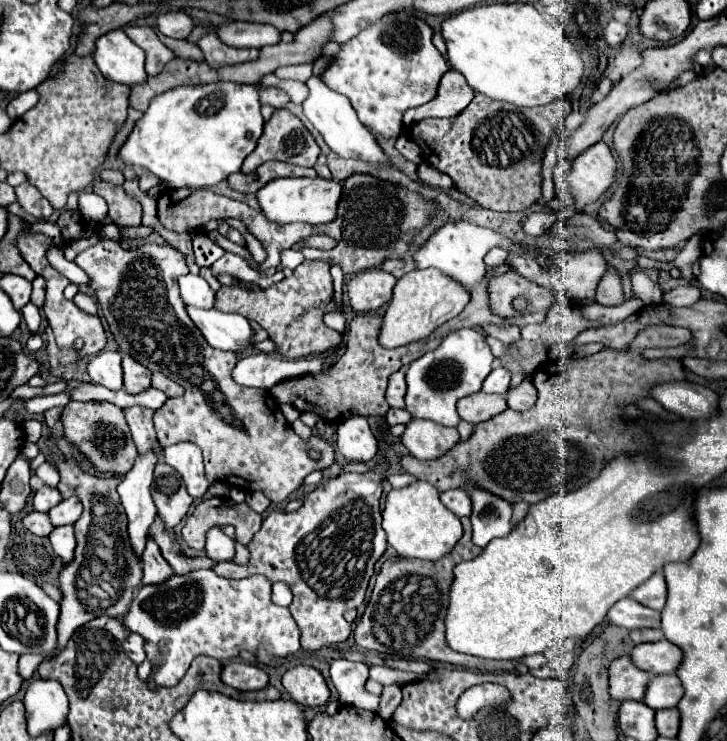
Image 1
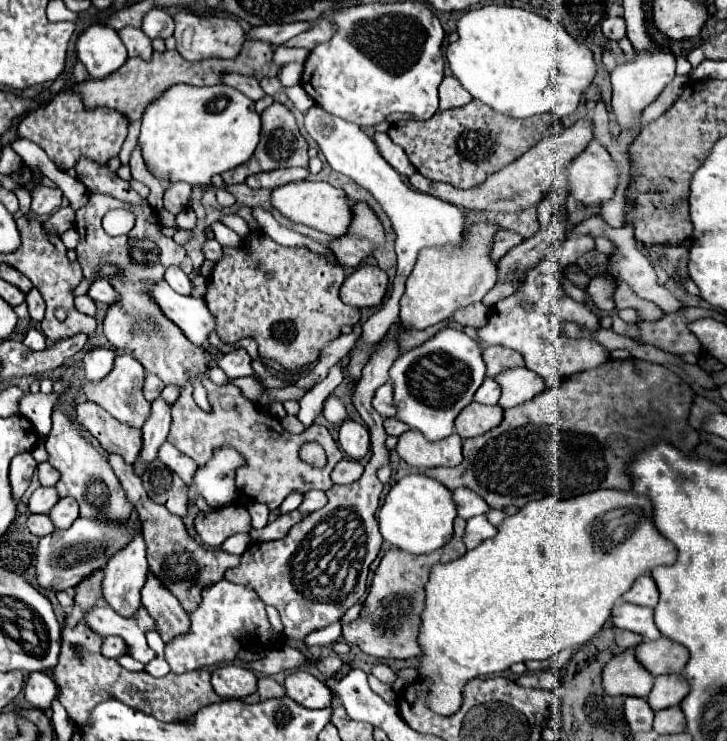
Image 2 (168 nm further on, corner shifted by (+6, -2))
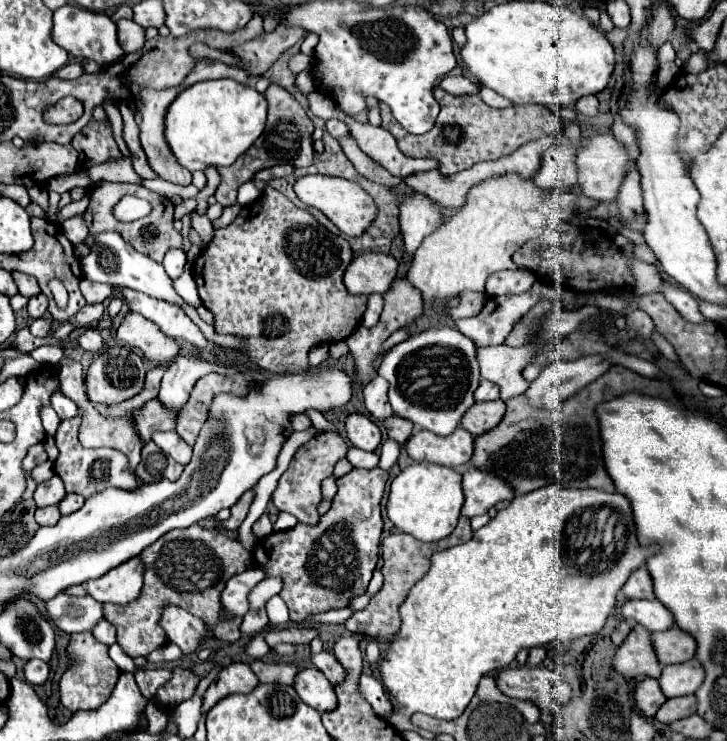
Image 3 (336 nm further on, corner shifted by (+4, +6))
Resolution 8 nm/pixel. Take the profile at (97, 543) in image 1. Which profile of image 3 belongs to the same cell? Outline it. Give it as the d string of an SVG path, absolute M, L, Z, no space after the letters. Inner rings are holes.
M78 408L78 416L62 420L58 430L56 430L56 446L60 450L56 462L54 462L54 472L62 478L64 486L70 488L72 492L90 498L104 488L122 488L122 490L136 490L136 478L128 468L128 460L124 454L112 450L112 448L84 448L78 440L78 430L82 424L82 410Z

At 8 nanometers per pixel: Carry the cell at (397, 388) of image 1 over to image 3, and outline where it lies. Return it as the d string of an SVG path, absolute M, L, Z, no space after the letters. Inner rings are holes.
M376 376L364 388L364 404L366 404L368 412L378 420L386 420L388 416L394 414L390 402L388 402L388 382L382 376Z

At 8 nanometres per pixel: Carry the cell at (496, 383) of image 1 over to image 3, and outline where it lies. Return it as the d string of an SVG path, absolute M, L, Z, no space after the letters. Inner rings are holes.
M482 380L480 386L476 388L476 394L474 394L476 400L496 400L498 398L498 386L488 382L488 380Z

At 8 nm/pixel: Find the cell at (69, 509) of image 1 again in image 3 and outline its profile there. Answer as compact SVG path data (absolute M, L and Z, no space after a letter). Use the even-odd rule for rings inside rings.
M66 494L64 500L58 504L58 508L60 508L62 516L66 516L66 514L72 514L72 512L80 510L82 504L84 504L84 498L82 496L78 496L78 494Z

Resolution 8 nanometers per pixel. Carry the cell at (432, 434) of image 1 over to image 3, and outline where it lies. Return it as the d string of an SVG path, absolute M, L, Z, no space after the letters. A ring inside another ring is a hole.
M458 426L450 436L438 436L428 430L414 430L404 444L408 456L416 462L430 462L448 468L468 464L474 450L474 438L468 430Z

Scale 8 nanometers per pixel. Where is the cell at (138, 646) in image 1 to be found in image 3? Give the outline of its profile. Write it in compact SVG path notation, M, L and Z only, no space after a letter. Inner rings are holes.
M100 620L98 626L92 630L92 634L96 636L98 642L102 642L106 646L112 646L116 642L116 628L108 620Z

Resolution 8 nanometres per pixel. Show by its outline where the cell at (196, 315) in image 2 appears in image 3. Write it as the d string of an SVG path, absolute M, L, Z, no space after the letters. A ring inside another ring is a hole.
M104 232L98 234L94 248L90 250L90 254L86 258L82 258L82 274L84 278L92 280L92 282L104 282L104 284L120 284L138 292L144 292L152 298L164 300L168 304L174 304L178 308L184 308L186 302L178 296L178 292L174 290L174 284L170 280L170 276L166 274L164 266L154 262L152 258L136 252L128 242L124 242L120 238L120 234L116 232Z

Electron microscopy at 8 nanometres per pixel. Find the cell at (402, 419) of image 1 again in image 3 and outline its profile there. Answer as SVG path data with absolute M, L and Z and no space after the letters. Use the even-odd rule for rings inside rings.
M390 416L384 420L384 428L390 438L394 438L398 444L404 444L408 440L408 436L412 434L414 424L410 420L400 418L400 416Z

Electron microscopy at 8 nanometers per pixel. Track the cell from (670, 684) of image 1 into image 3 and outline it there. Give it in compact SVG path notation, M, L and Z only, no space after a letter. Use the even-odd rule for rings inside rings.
M692 658L684 664L666 666L658 682L666 698L676 698L676 696L694 694L700 688L702 680L704 680L704 668L696 658Z

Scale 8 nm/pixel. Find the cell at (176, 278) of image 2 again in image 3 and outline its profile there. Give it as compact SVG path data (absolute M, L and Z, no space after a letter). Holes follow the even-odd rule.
M178 248L168 250L162 264L164 264L166 274L170 278L178 278L184 272L184 266L186 266L186 252L184 250L178 250Z

